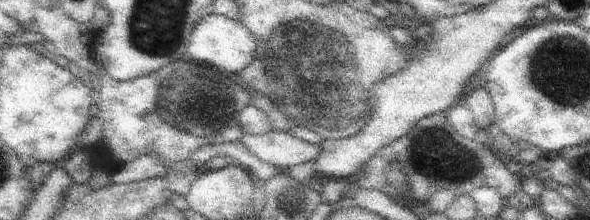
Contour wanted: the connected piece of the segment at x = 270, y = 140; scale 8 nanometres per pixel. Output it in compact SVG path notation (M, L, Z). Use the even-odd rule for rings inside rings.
M274 129L263 135L243 133L240 141L250 149L250 152L258 155L258 158L282 169L310 161L315 162L321 153L320 145Z

